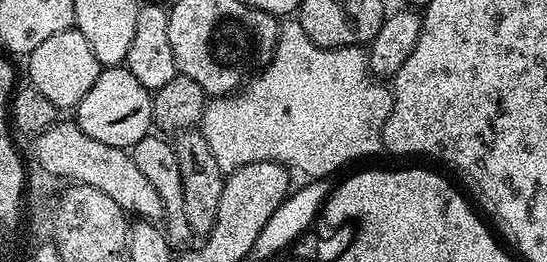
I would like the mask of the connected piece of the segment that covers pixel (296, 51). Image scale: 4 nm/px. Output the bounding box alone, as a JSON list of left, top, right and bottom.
[199,19,393,179]

